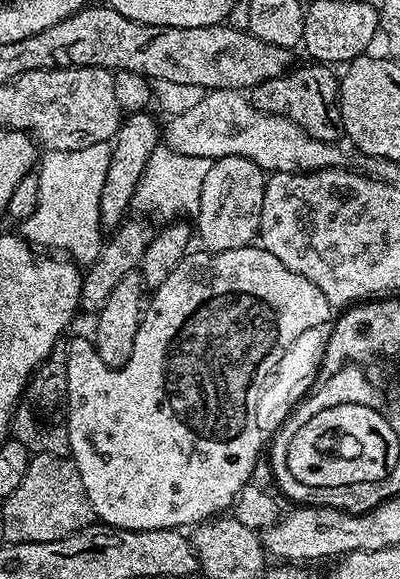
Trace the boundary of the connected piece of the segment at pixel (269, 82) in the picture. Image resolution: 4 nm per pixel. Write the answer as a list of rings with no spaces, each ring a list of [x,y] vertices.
[[[308,63],[300,69],[294,67],[288,73],[279,75],[275,79],[267,79],[259,83],[251,91],[251,100],[259,111],[279,115],[291,119],[307,135],[311,135],[320,141],[340,142],[343,137],[341,128],[341,108],[337,102],[338,78],[328,64]]]

